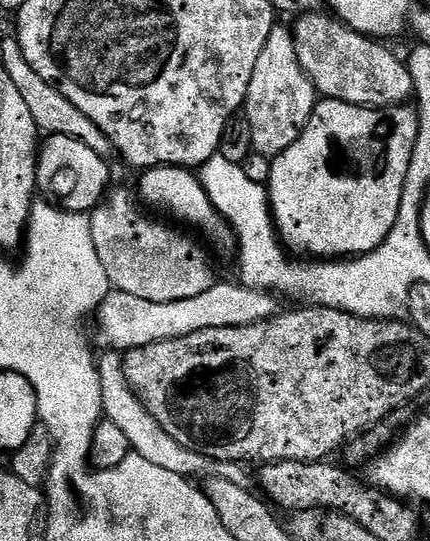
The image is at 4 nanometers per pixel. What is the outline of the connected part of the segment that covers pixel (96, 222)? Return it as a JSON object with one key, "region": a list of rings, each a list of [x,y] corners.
{"region":[[[115,190],[89,216],[92,244],[110,287],[156,303],[175,303],[209,291],[215,277],[204,250],[193,239],[141,214],[127,191]]]}

